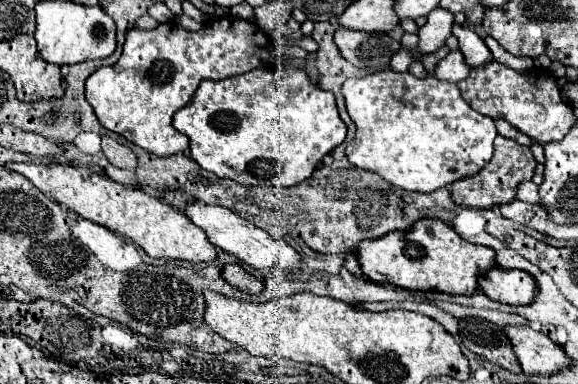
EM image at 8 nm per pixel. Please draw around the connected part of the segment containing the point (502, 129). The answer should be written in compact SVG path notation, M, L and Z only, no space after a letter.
M501 118L495 120L495 128L497 128L497 134L501 134L501 136L505 136L505 138L511 138L511 140L523 144L523 146L531 146L531 142L533 142L529 136L521 134L517 128L513 128L509 122L505 122L505 120L501 120Z

